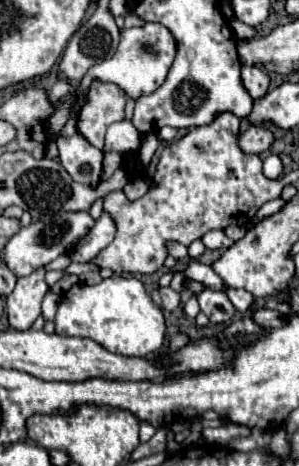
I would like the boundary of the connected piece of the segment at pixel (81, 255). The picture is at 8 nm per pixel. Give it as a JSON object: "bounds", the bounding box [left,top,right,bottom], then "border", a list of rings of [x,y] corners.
{"bounds":[70,213,116,263],"border":[[[102,213],[100,219],[96,221],[96,225],[90,229],[90,233],[86,235],[86,239],[82,243],[78,243],[78,247],[74,247],[70,259],[74,263],[88,263],[92,261],[102,249],[106,249],[116,233],[116,225],[110,219],[108,213]]]}

